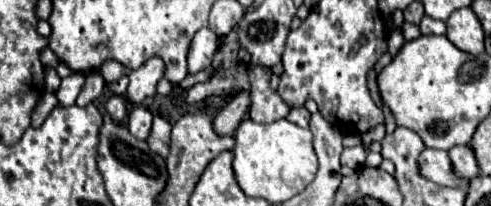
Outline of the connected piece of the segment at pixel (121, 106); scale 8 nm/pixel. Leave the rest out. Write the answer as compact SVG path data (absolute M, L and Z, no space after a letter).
M113 95L106 102L105 109L113 119L119 120L122 116L122 121L115 121L116 123L123 124L127 118L127 101L123 96Z

